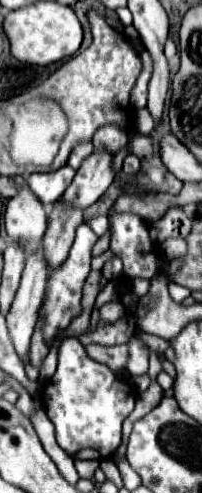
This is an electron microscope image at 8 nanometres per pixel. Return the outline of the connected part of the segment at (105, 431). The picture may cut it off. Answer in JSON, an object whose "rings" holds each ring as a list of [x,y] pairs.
{"rings":[[[65,338],[61,342],[57,372],[45,388],[45,412],[55,424],[57,444],[67,454],[93,448],[103,458],[109,458],[121,444],[121,424],[133,412],[135,400],[137,392],[131,382],[117,378],[113,370],[87,358],[79,340]]]}

